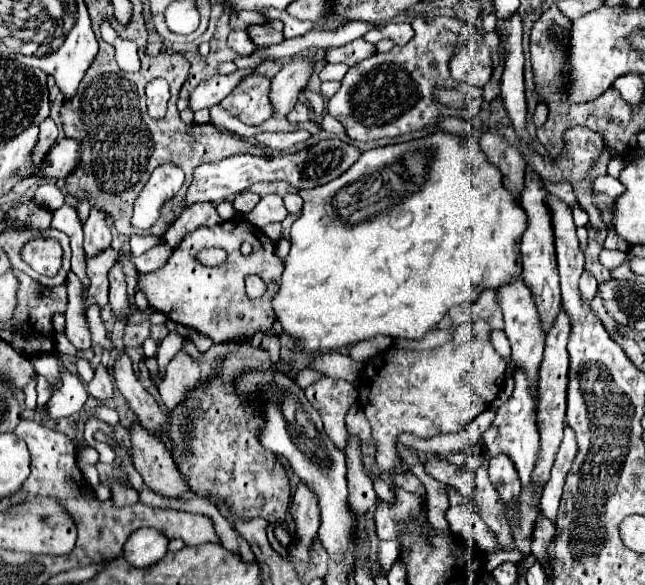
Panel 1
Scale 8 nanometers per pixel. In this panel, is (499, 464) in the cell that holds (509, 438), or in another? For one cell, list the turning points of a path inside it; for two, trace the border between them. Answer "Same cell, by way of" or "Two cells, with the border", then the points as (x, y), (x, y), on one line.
Two cells, with the border (488, 456), (499, 455), (500, 453), (504, 453), (504, 455), (507, 455), (514, 462), (517, 474), (519, 475), (523, 487)

